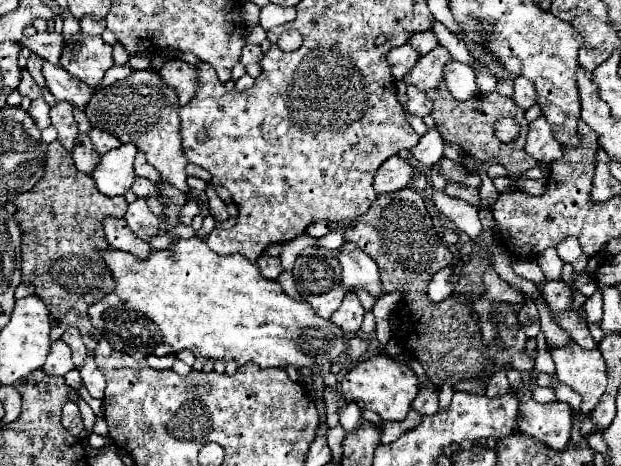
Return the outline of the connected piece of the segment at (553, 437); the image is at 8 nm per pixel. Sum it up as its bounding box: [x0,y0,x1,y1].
[519,382,573,450]

